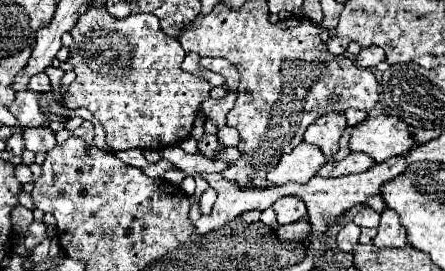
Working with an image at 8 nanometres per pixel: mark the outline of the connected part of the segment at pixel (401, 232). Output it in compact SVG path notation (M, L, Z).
M385 208L381 214L381 224L377 228L375 236L375 246L407 246L407 230L401 226L399 214L391 208Z

